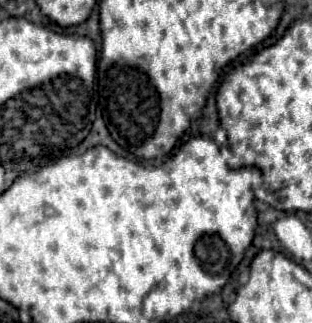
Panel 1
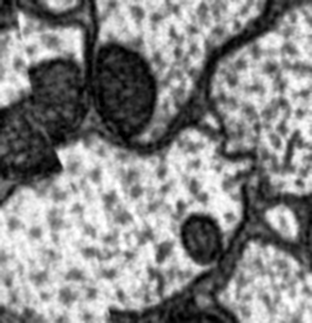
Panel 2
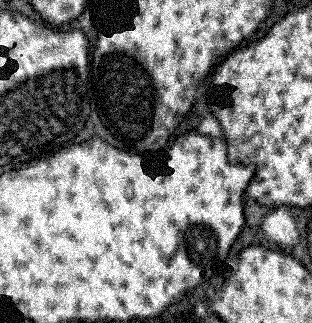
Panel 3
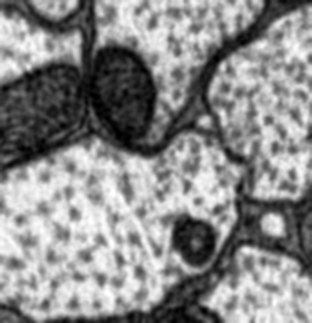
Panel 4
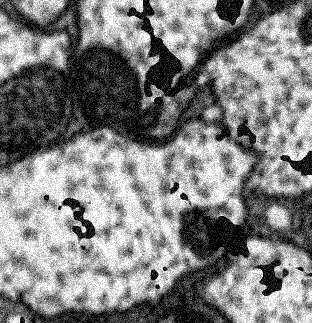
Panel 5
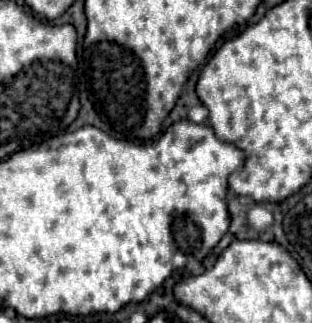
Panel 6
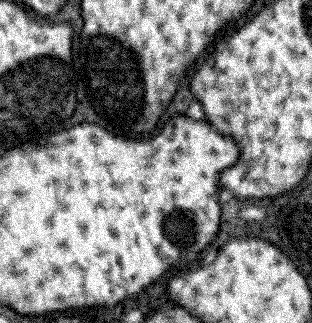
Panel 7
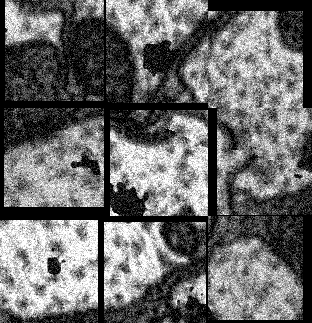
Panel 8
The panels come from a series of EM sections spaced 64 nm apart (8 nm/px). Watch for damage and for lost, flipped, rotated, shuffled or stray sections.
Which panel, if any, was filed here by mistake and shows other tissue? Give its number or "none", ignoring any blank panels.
none

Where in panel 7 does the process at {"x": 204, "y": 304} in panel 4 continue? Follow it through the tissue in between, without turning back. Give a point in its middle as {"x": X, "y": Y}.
{"x": 256, "y": 303}

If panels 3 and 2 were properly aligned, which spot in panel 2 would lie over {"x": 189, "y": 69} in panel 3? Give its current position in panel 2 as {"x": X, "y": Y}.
{"x": 185, "y": 59}

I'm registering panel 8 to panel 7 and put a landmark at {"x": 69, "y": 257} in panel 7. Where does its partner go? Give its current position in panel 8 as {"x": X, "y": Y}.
{"x": 73, "y": 265}

